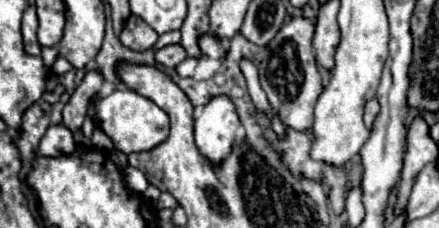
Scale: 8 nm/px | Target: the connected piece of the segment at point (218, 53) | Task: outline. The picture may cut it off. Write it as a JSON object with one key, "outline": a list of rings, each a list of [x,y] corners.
{"outline":[[[211,31],[207,35],[203,35],[203,39],[199,39],[199,49],[201,49],[201,59],[211,57],[211,59],[225,59],[227,57],[227,49],[223,39],[215,39],[215,35],[211,35]]]}

